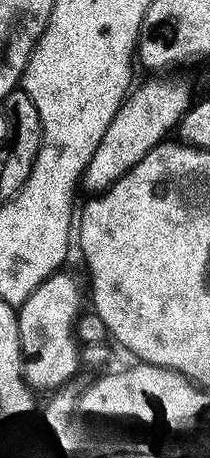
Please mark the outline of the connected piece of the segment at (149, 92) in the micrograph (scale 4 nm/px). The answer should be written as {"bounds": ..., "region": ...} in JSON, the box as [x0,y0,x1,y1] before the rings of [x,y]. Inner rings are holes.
{"bounds":[82,76,194,196],"region":[[[176,76],[149,77],[152,78],[149,82],[144,82],[141,86],[139,83],[129,93],[124,105],[120,107],[118,116],[114,116],[110,128],[106,128],[106,136],[102,136],[102,144],[98,144],[98,152],[94,152],[94,160],[90,160],[90,164],[84,173],[82,186],[83,189],[89,190],[89,195],[99,196],[105,190],[109,190],[118,180],[125,178],[153,148],[161,145],[171,135],[168,134],[171,130],[173,133],[179,127],[180,122],[187,116],[189,110],[192,109],[194,99],[192,99],[191,88],[182,79],[172,77]]]}

